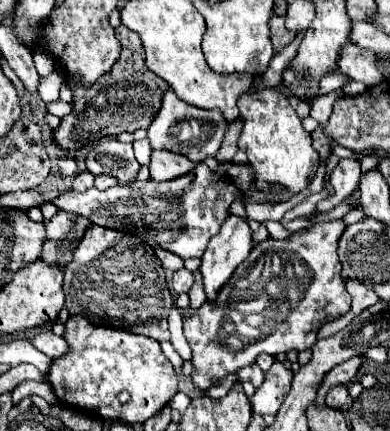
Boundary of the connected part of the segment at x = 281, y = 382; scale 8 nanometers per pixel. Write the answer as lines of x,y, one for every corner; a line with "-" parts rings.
276,361
266,373
264,373
264,383
256,393
252,395
250,403
254,413
260,415
276,415
280,405
284,403
288,389
292,385
292,371
286,369
280,361

